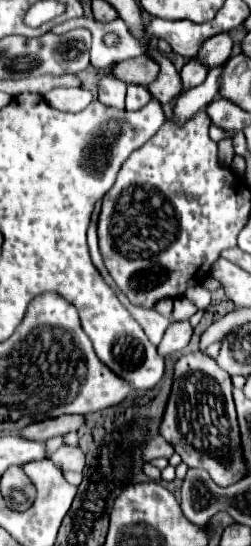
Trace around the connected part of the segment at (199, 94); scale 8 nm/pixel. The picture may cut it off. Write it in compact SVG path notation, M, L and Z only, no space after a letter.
M222 65L212 67L208 71L208 77L202 85L192 87L190 91L184 91L176 103L174 103L174 117L172 123L176 127L184 127L198 111L206 109L208 103L214 101L214 97L220 93L220 77L222 77Z

